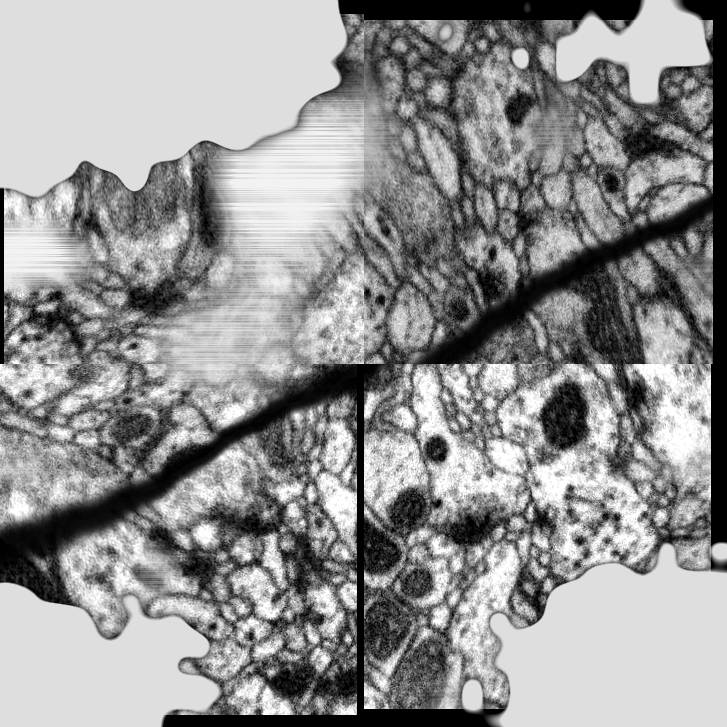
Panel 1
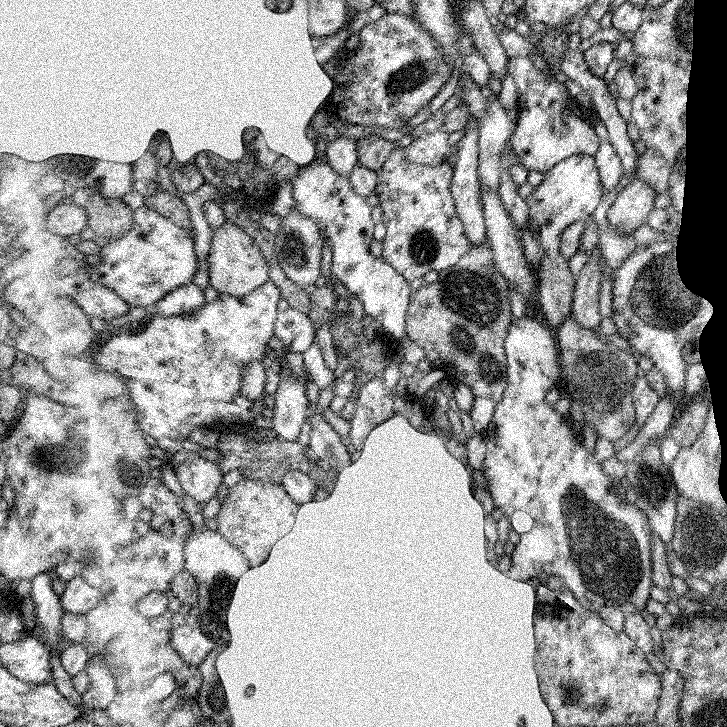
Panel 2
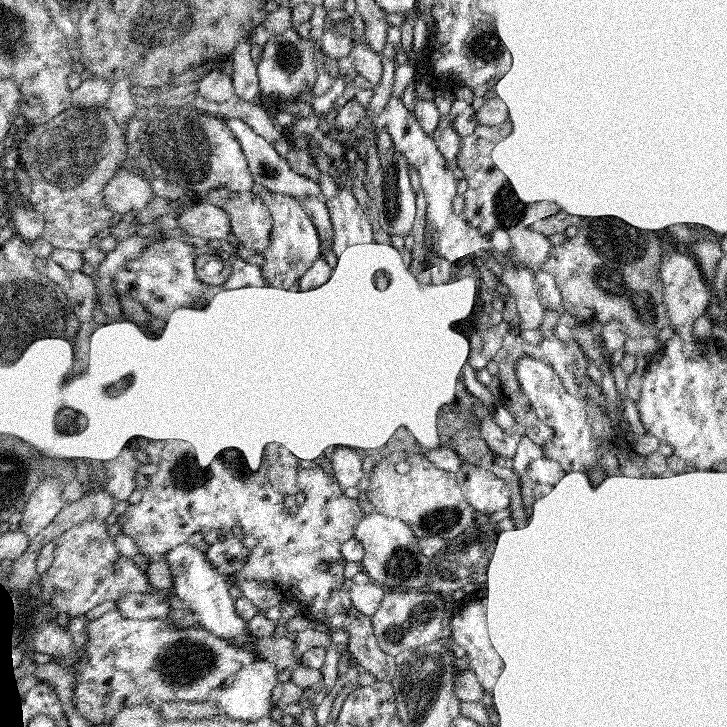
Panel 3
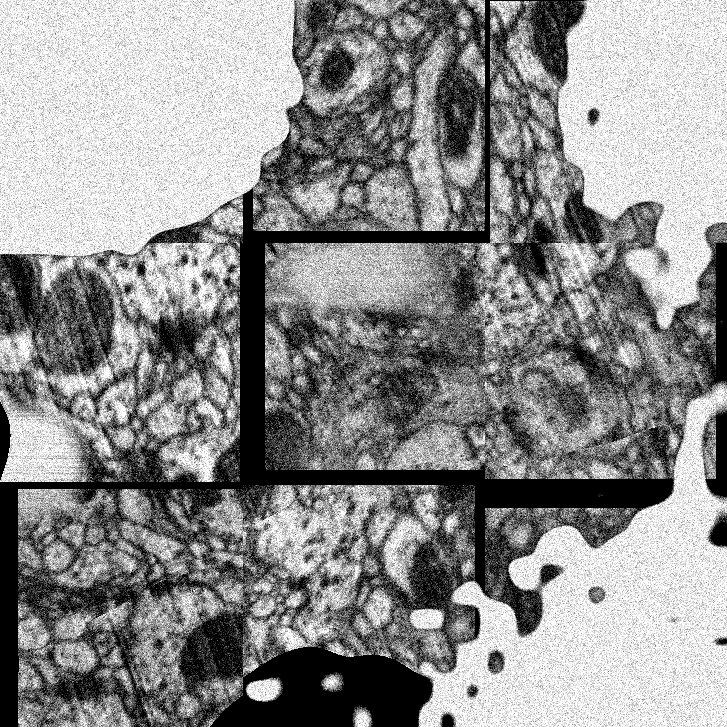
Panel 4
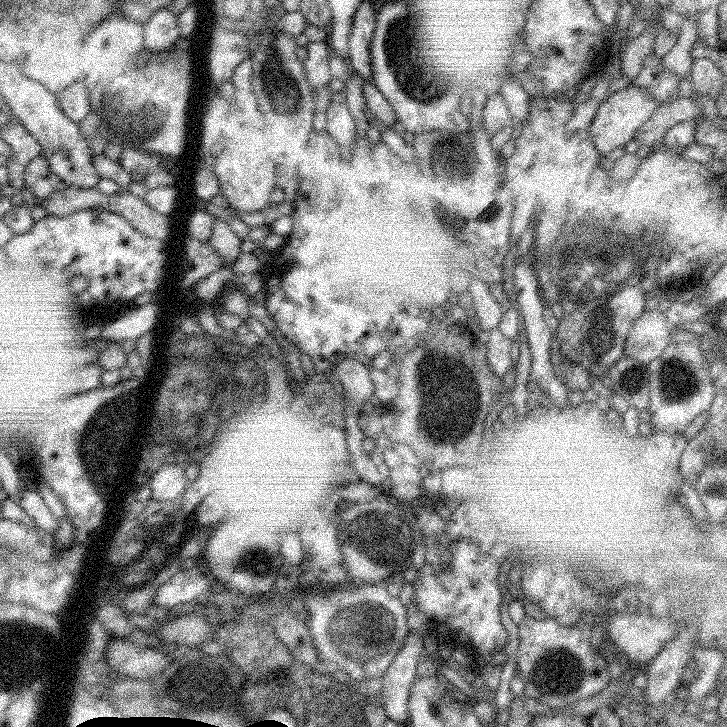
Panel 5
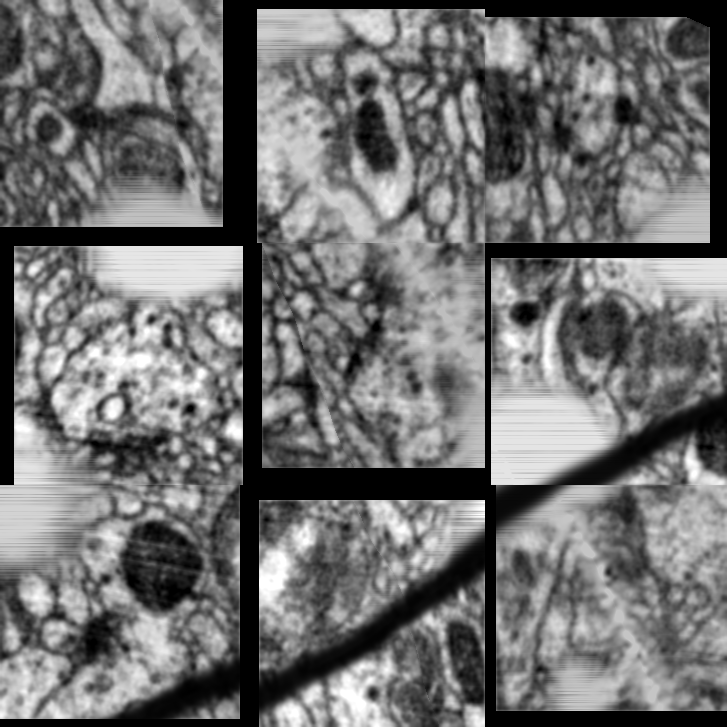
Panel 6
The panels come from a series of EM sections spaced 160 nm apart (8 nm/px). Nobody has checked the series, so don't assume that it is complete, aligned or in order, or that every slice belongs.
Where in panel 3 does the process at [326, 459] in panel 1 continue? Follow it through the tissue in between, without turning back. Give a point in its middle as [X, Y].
[348, 470]

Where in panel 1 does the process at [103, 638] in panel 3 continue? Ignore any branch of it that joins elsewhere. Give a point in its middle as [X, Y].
[223, 660]

